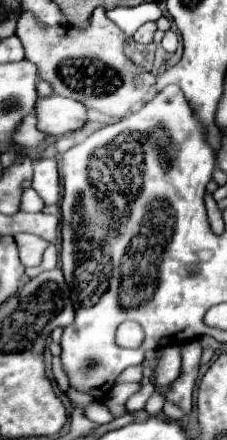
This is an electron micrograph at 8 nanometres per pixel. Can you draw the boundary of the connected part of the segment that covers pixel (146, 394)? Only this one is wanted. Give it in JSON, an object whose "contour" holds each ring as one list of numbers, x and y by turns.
{"contour":[[145,384,137,394,133,394,133,396,125,402,125,410,127,410,127,412,143,410,149,398,151,398,151,384]]}

